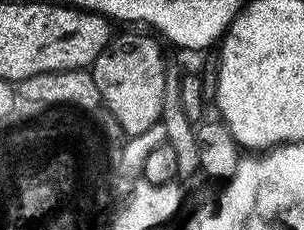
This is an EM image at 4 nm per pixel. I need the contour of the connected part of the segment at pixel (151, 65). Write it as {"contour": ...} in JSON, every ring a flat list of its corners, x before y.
{"contour":[[116,34,89,68,93,81,97,81,97,93,101,93,102,106,107,107,107,115,121,127,127,137,145,133,149,125,160,122,163,113,169,68,159,48,160,40,154,34,146,34]]}

